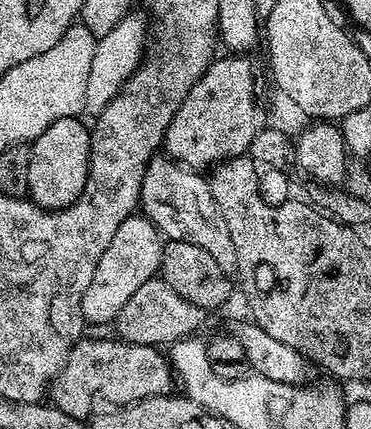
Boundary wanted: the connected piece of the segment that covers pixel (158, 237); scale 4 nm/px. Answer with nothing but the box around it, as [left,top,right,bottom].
[82,215,163,326]

